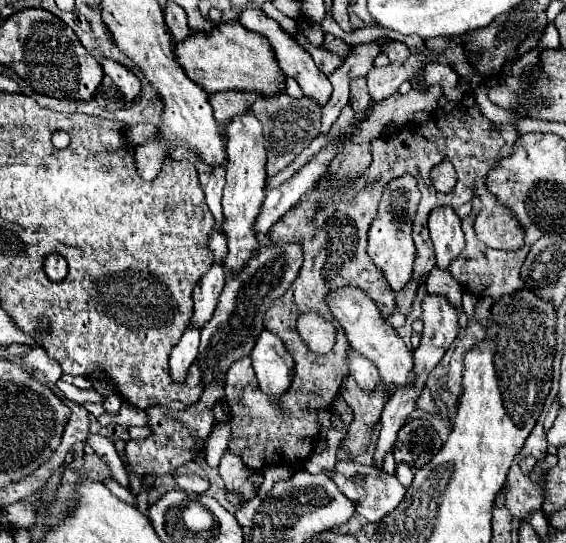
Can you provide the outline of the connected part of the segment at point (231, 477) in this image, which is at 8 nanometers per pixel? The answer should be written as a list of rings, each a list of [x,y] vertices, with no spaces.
[[[228,451],[220,461],[220,477],[224,479],[228,491],[240,495],[242,503],[246,503],[246,499],[250,501],[256,495],[256,489],[250,481],[250,471],[246,471],[242,467],[242,461],[238,461],[238,457],[230,455]]]

